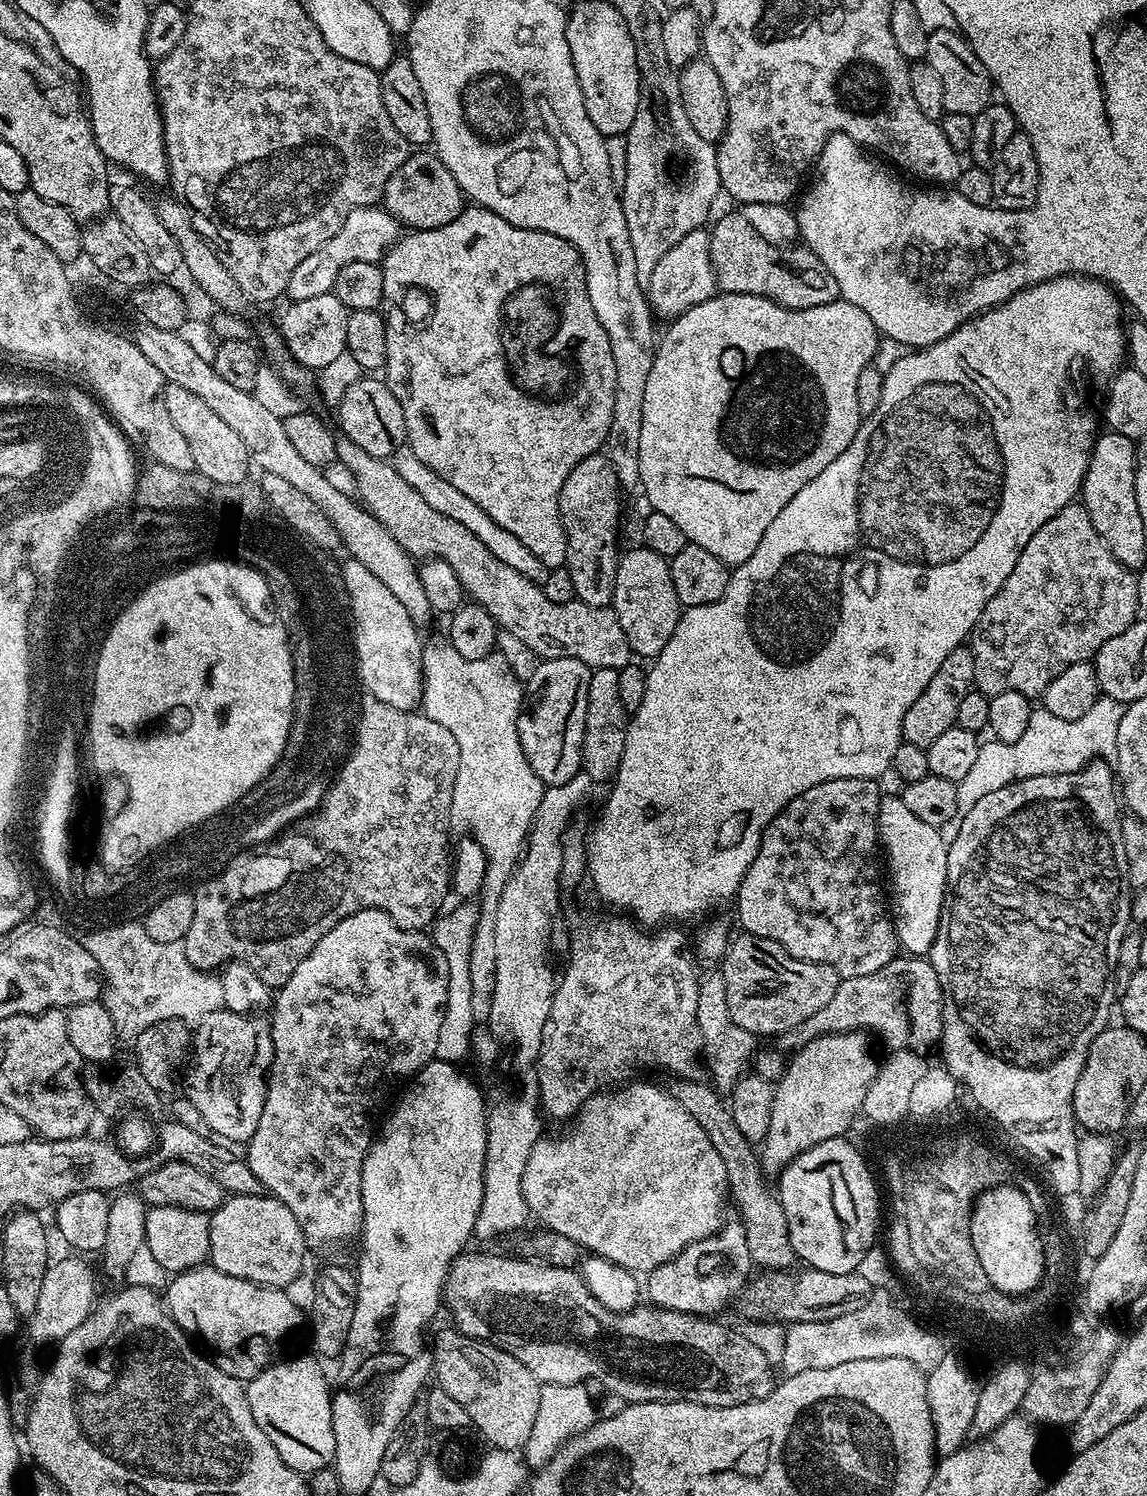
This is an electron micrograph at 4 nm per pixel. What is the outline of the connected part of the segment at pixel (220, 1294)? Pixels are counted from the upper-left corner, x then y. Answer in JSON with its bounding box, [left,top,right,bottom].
[166,1266,300,1381]

